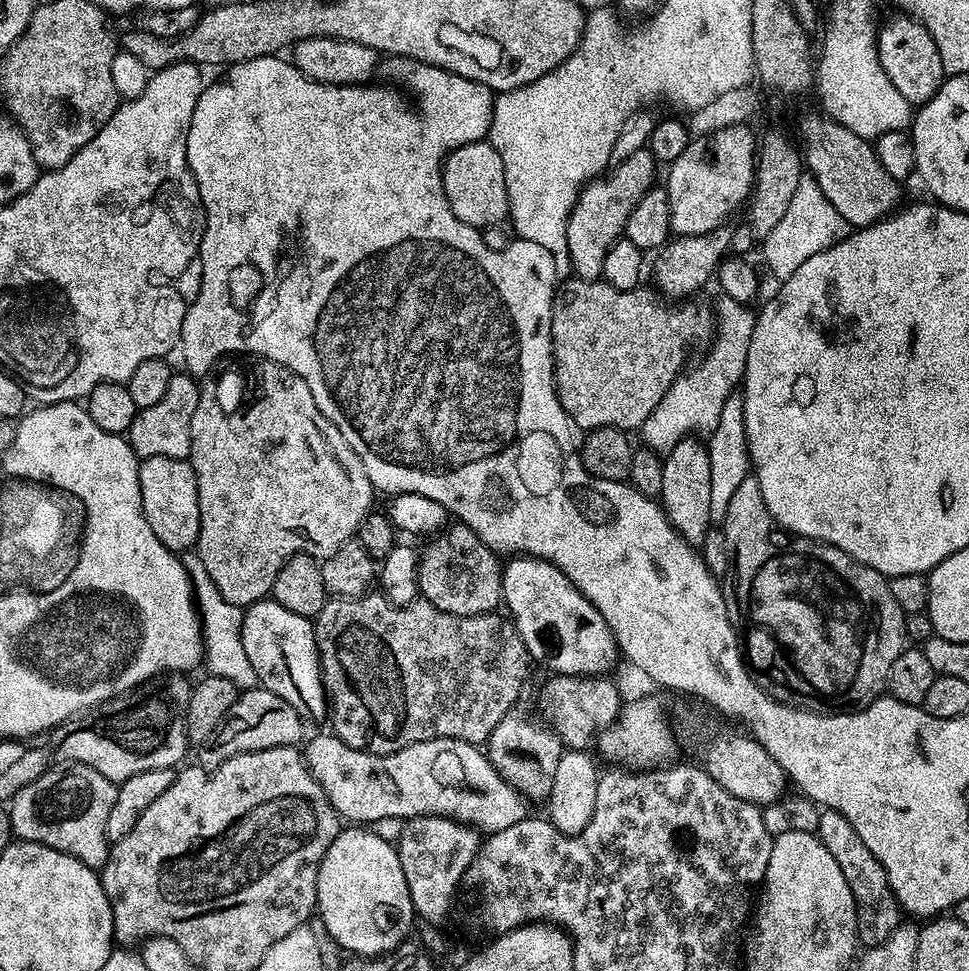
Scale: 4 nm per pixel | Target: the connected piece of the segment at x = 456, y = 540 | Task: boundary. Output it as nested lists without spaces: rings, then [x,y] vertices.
[[[456,522],[444,531],[433,535],[419,553],[420,591],[419,595],[428,600],[438,610],[459,616],[477,616],[496,612],[501,607],[502,560],[491,552],[465,524]]]

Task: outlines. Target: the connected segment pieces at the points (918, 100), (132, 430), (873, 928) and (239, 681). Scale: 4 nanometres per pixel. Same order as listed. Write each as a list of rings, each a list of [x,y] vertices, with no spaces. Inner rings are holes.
[[[896,14],[893,20],[879,25],[876,34],[876,49],[882,62],[882,70],[890,82],[894,82],[894,90],[902,94],[909,104],[919,106],[926,103],[943,86],[946,73],[942,66],[942,54],[938,54],[938,46],[934,46],[934,38],[919,24],[917,20],[903,14]]]
[[[173,374],[169,380],[169,388],[160,401],[152,406],[137,411],[134,422],[129,426],[126,439],[136,451],[137,457],[165,456],[188,460],[192,455],[192,439],[190,426],[194,422],[194,410],[198,410],[198,398],[202,395],[197,377],[191,374]]]
[[[832,808],[821,811],[815,833],[826,850],[834,854],[834,862],[842,866],[846,882],[850,882],[850,890],[856,903],[856,934],[859,943],[864,946],[881,944],[902,922],[902,909],[890,890],[890,882],[886,878],[886,870],[882,870],[882,862],[878,862],[878,858],[874,858],[870,850],[866,850],[866,842],[862,842],[862,838],[854,834],[850,822],[846,822],[846,818],[842,818],[842,814]]]
[[[194,550],[181,553],[181,560],[192,580],[193,595],[197,602],[197,611],[201,614],[201,632],[204,642],[204,666],[212,676],[227,678],[234,682],[237,689],[254,688],[259,685],[254,666],[246,655],[246,648],[241,640],[241,626],[244,621],[244,611],[234,603],[226,602],[218,591],[218,586],[210,578],[201,556]]]

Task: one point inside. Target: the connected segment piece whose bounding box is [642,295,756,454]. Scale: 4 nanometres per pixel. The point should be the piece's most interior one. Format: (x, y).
(692, 405)

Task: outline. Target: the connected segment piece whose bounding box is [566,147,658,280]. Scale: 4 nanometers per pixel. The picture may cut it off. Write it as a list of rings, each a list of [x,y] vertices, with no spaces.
[[[645,147],[634,150],[626,162],[615,165],[607,175],[601,174],[581,188],[566,222],[566,248],[572,271],[579,279],[599,280],[603,277],[602,262],[610,246],[624,236],[624,227],[630,214],[634,214],[634,206],[638,206],[638,202],[642,202],[642,198],[657,183],[656,171],[656,159]]]

